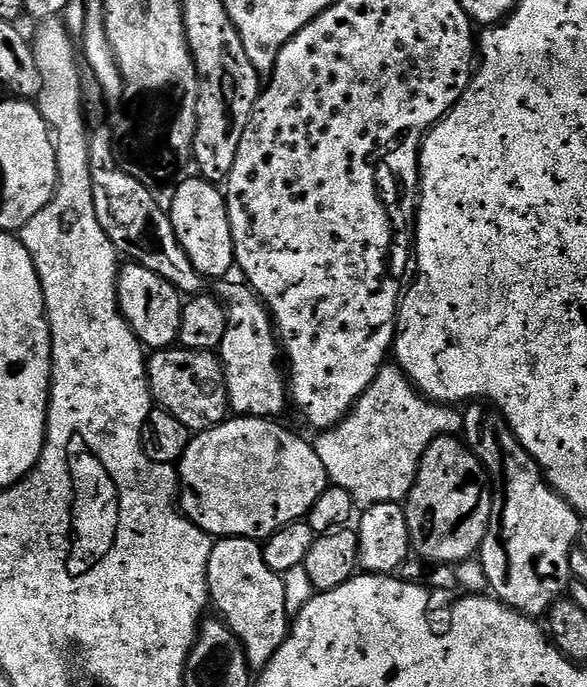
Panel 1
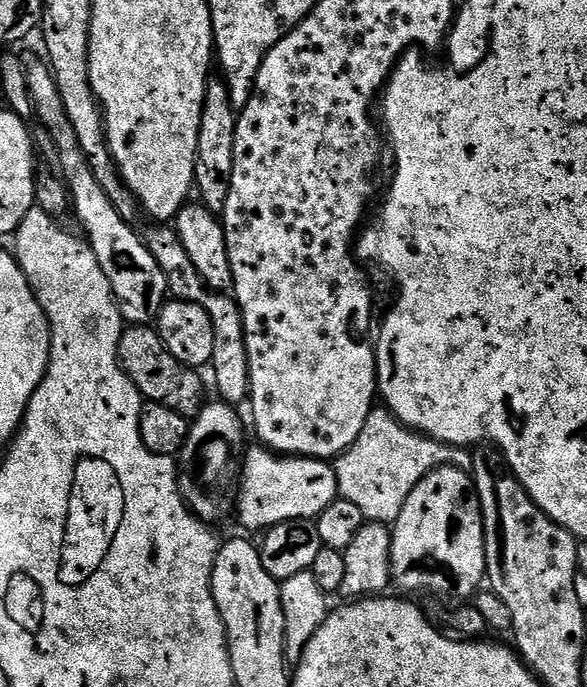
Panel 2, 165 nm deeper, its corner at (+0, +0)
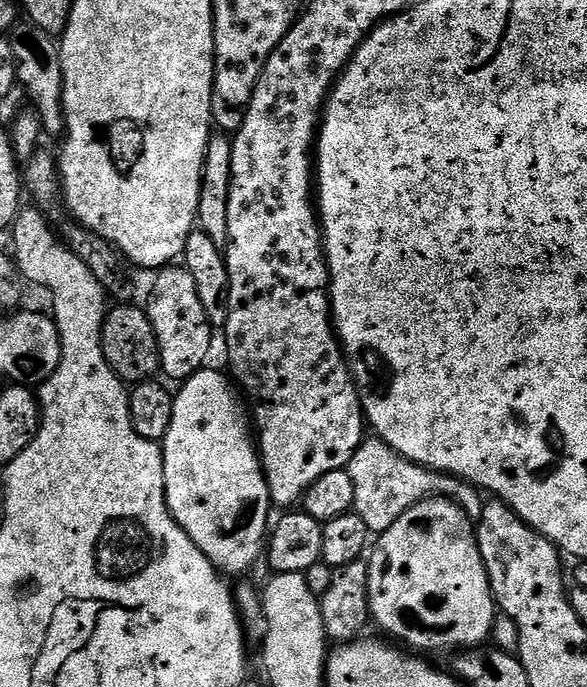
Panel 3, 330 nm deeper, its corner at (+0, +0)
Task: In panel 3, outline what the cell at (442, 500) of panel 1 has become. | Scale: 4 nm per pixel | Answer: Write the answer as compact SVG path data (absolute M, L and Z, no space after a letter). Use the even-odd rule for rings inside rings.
M439 498L418 502L403 512L390 530L379 533L377 540L380 541L377 544L375 541L370 552L372 560L367 561L368 611L371 623L377 624L385 632L385 637L420 654L448 654L453 650L474 648L483 645L491 637L498 605L482 562L480 547L476 545L473 521L456 503Z

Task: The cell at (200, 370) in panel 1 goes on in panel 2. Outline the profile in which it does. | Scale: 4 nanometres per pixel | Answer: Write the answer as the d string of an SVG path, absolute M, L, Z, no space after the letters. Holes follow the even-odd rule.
M152 326L125 327L120 346L120 364L124 373L134 382L134 386L145 401L162 406L170 406L178 414L195 418L206 403L204 384L200 381L201 373L194 368L188 368L162 342L159 331Z

